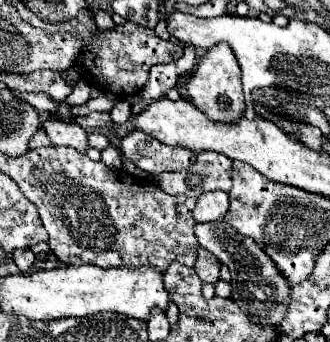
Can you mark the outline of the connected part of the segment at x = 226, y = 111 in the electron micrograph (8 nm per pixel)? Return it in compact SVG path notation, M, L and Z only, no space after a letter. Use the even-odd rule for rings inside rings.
M224 43L214 45L212 49L208 49L200 57L194 75L186 81L186 89L188 89L190 99L192 99L190 103L194 103L212 121L222 121L222 123L230 121L232 123L238 117L242 117L240 113L244 113L244 109L246 109L244 93L242 93L242 71L240 71L240 65L236 61L236 55Z

